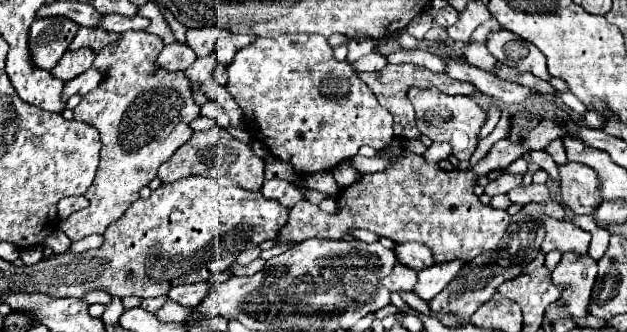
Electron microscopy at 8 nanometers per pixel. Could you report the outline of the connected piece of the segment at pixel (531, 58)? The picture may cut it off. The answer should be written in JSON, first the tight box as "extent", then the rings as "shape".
{"extent":[487,30,569,93],"shape":[[[509,30],[495,32],[487,40],[487,48],[497,58],[497,62],[515,66],[519,72],[531,72],[537,78],[550,82],[561,93],[569,91],[569,87],[563,80],[553,77],[547,72],[547,64],[545,64],[543,54],[539,52],[539,48],[533,46],[531,42],[519,38],[517,34],[513,34]]]}

